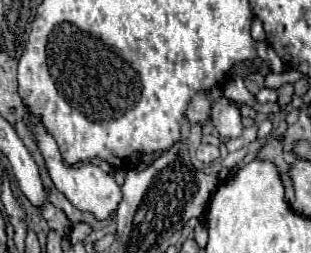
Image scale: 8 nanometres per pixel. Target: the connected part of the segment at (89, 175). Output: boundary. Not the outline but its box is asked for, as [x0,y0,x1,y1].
[30,115,122,221]

